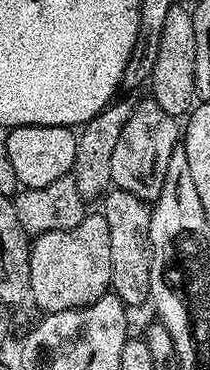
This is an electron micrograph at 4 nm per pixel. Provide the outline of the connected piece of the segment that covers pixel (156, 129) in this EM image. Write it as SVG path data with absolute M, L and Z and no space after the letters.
M137 100L130 119L126 119L126 127L122 127L122 135L118 135L114 155L110 158L112 185L122 191L130 191L130 195L138 195L138 199L155 203L166 179L170 155L174 155L174 147L181 141L182 129L177 118L166 115L156 101Z

